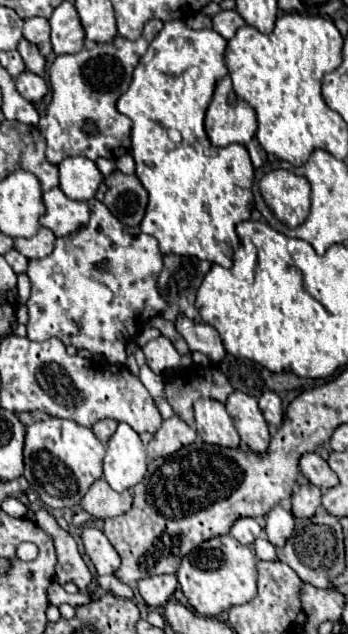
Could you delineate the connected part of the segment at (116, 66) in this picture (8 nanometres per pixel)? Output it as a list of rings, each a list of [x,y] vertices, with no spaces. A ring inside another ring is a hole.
[[[150,20],[138,40],[126,40],[116,36],[112,42],[100,44],[86,40],[78,54],[58,56],[50,66],[52,102],[46,114],[38,122],[38,130],[48,142],[46,158],[52,164],[60,164],[68,156],[86,156],[90,160],[108,158],[116,160],[130,152],[130,128],[132,120],[116,110],[116,100],[130,86],[130,76],[144,56],[150,40],[162,30],[160,20]],[[84,120],[92,120],[98,126],[98,134],[86,134],[82,130]]]

